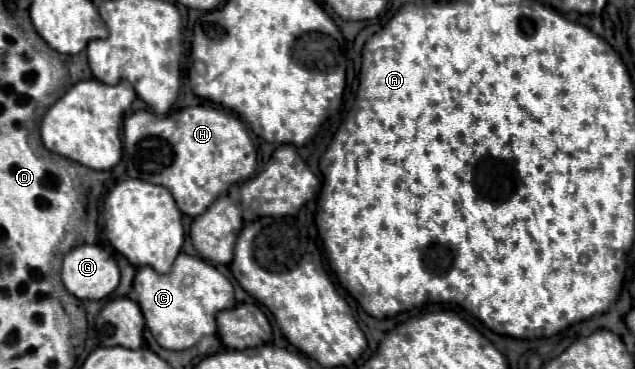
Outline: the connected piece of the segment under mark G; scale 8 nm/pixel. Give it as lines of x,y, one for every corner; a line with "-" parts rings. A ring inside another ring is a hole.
83,244
63,258
61,280
79,300
103,300
119,286
119,268
105,248

